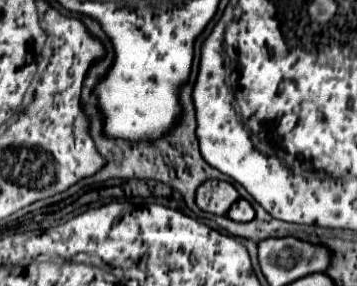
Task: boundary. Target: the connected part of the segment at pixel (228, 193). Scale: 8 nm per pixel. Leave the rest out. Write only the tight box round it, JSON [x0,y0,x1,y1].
[196,179,240,215]

